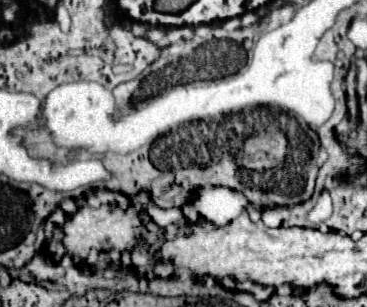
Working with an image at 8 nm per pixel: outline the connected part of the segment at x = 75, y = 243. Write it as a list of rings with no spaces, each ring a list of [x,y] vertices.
[[[102,205],[98,209],[82,207],[76,215],[68,217],[68,221],[62,229],[66,233],[64,245],[68,249],[68,255],[80,257],[80,259],[86,259],[86,255],[92,247],[96,247],[96,249],[118,249],[122,253],[132,251],[138,243],[138,237],[146,235],[144,225],[140,223],[140,213],[134,207],[130,207],[128,211],[122,211],[120,207],[110,209],[110,205]]]

